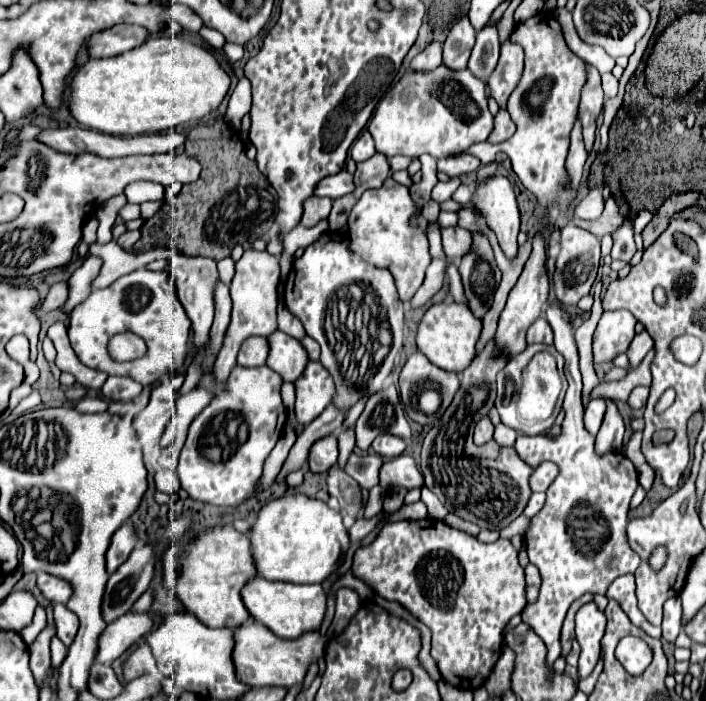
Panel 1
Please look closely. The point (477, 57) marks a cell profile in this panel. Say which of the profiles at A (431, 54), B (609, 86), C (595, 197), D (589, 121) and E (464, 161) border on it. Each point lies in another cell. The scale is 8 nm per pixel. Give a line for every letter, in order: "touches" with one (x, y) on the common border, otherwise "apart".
A: apart
B: apart
C: apart
D: apart
E: apart

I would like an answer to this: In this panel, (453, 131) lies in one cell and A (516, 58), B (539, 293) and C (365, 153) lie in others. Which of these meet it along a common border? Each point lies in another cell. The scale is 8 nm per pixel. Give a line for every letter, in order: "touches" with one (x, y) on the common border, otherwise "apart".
A: touches (486, 88)
B: apart
C: touches (372, 137)

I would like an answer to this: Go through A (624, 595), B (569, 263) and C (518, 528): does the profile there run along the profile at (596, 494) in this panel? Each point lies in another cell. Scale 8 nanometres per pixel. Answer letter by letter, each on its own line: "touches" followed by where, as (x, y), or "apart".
A: touches (616, 578)
B: touches (561, 302)
C: touches (528, 527)

